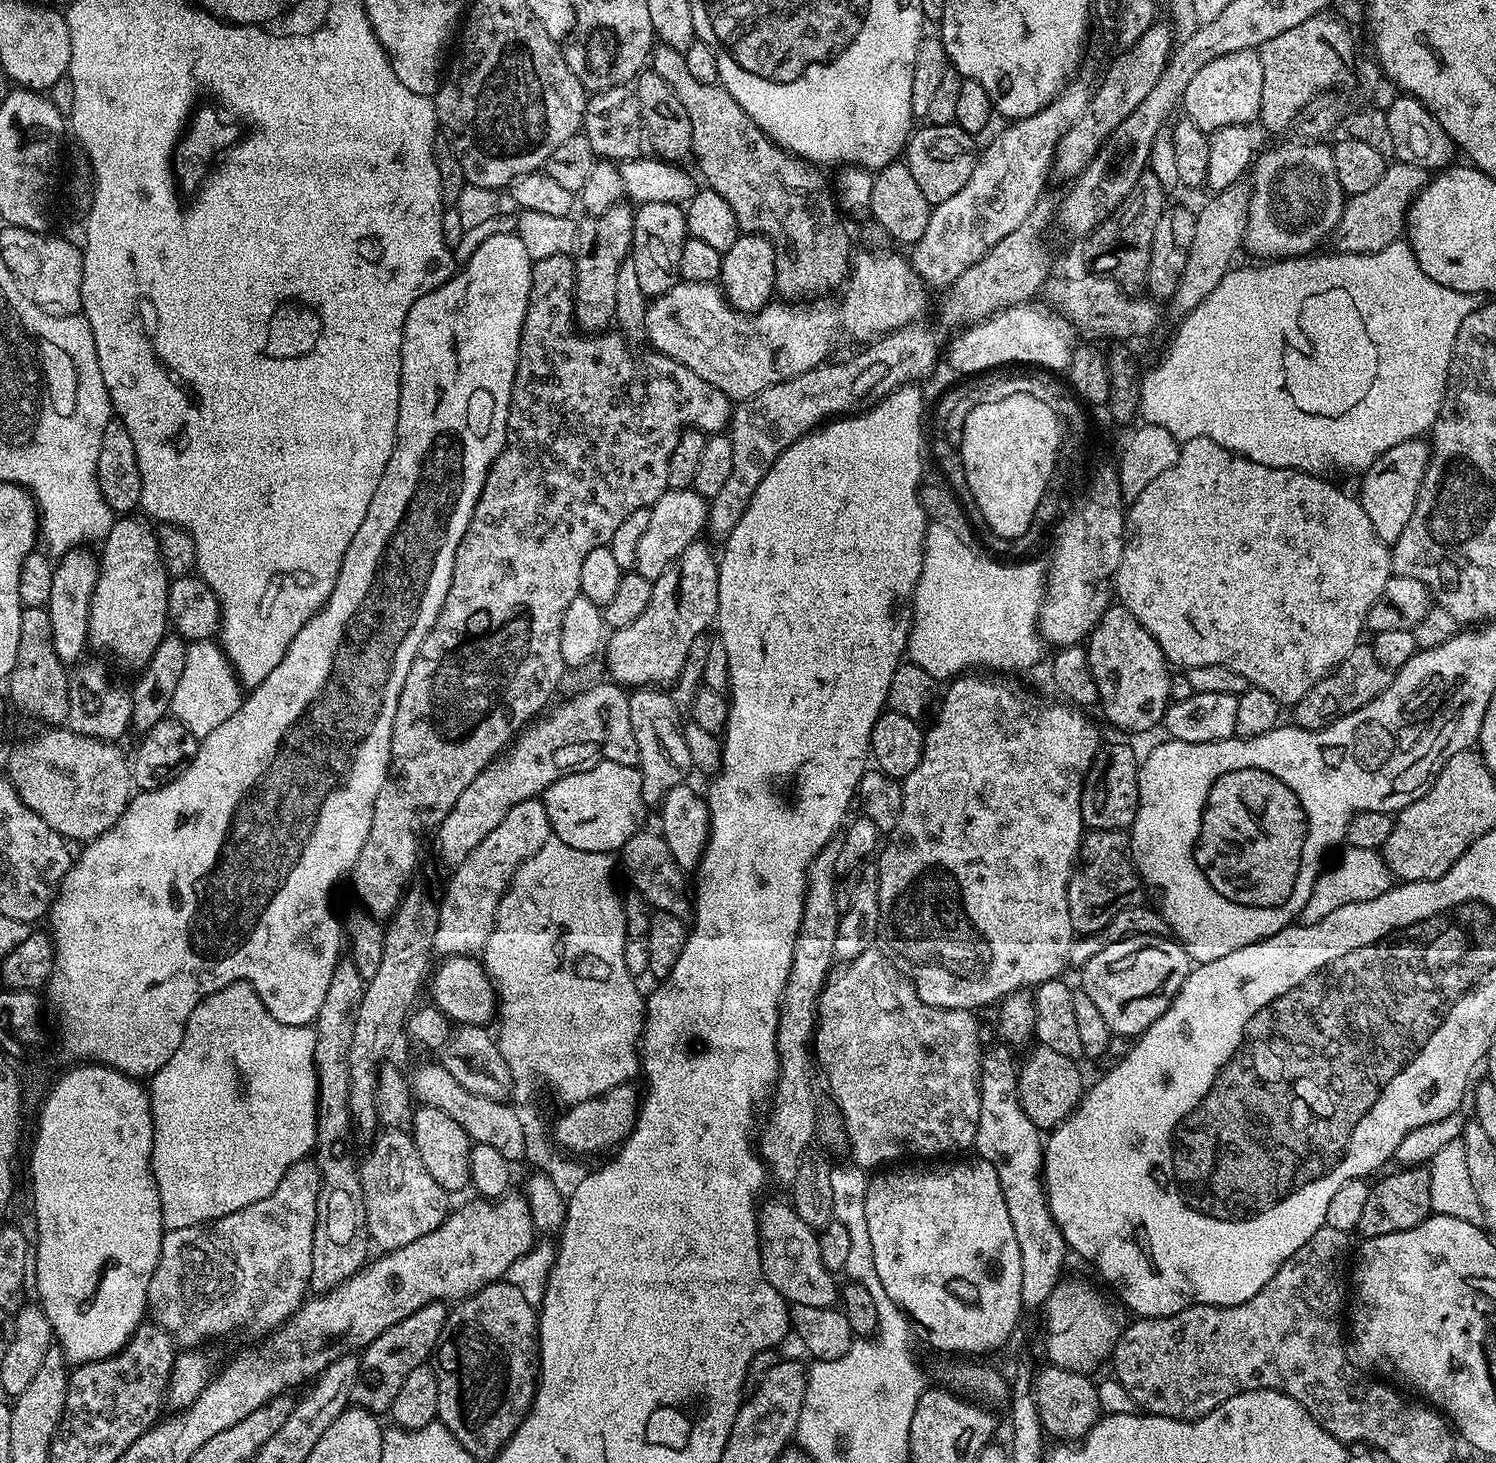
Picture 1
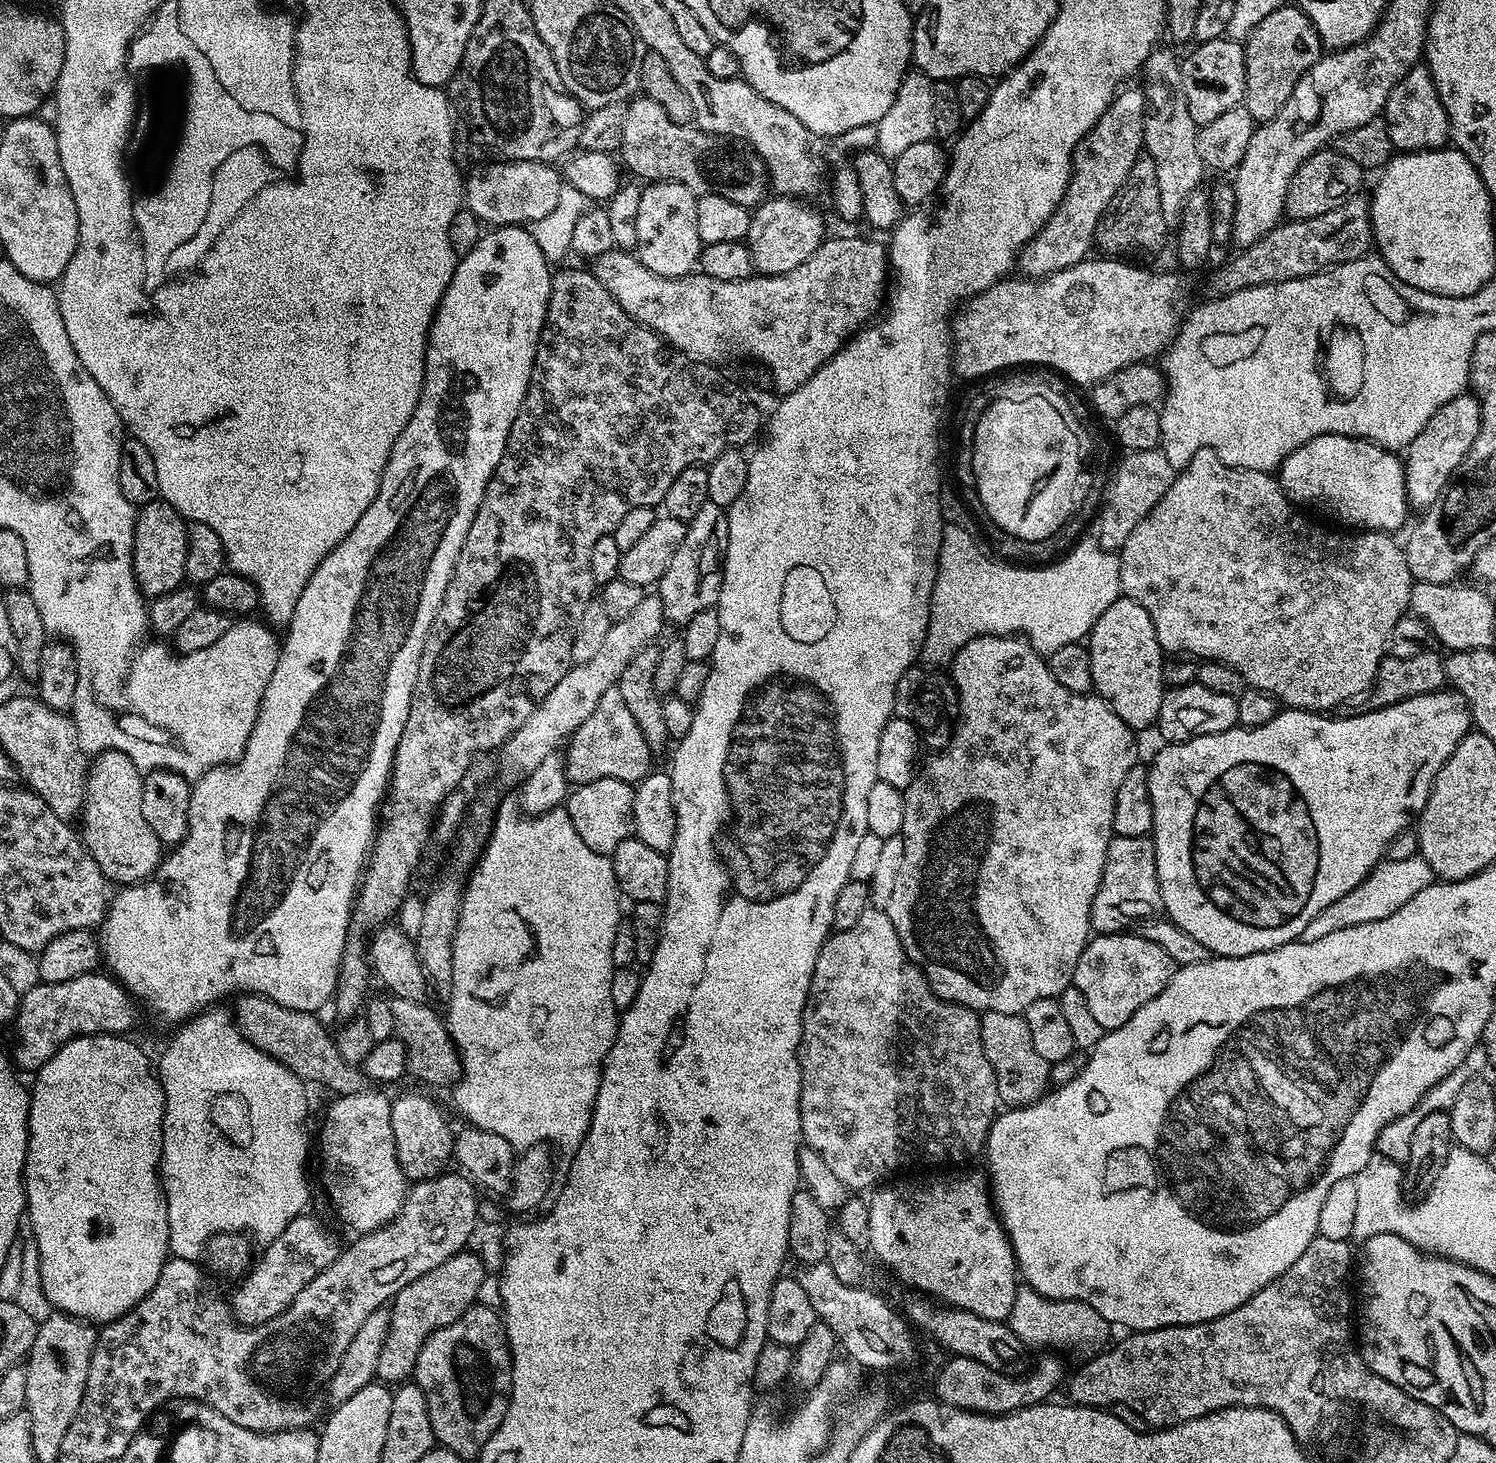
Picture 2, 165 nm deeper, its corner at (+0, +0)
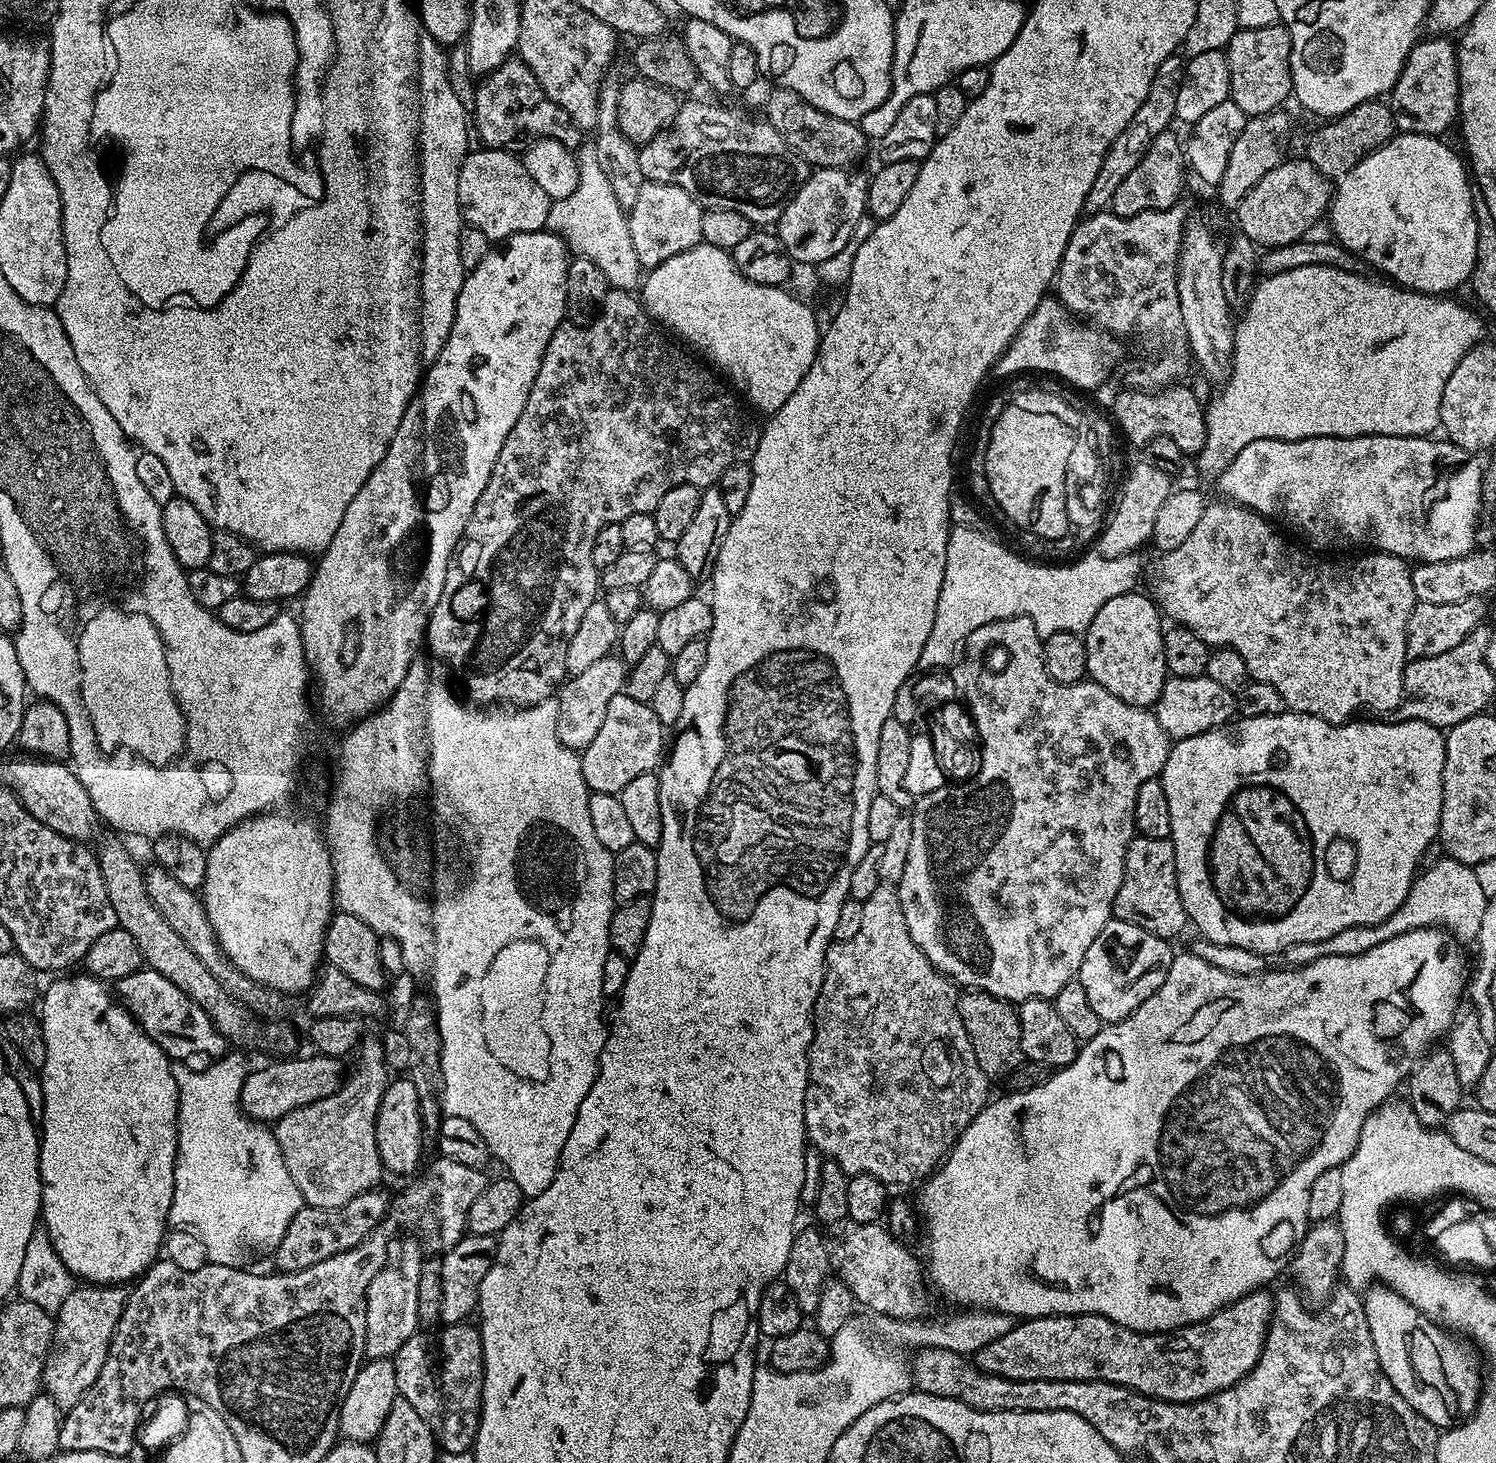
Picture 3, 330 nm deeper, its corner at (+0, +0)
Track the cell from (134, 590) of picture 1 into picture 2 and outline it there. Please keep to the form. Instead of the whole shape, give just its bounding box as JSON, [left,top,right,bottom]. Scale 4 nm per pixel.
[132,498,188,597]

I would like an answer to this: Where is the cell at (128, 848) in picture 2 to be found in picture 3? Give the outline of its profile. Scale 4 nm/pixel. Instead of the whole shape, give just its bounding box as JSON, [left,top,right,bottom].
[144,866,282,1017]

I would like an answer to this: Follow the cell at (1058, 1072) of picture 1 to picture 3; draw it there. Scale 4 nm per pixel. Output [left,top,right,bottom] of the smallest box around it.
[956,990,1025,1078]

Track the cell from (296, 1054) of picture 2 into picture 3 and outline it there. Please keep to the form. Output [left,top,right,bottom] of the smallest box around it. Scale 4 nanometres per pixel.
[94,835,296,1054]

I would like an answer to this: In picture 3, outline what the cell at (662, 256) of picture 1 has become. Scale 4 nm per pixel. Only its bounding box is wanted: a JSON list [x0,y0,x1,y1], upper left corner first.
[628,182,702,270]

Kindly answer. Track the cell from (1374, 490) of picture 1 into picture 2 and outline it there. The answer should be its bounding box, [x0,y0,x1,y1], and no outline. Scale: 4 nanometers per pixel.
[1403,394,1480,510]

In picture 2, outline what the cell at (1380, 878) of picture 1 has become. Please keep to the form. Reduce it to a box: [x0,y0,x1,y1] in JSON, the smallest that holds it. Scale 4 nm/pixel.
[1300,854,1434,943]

